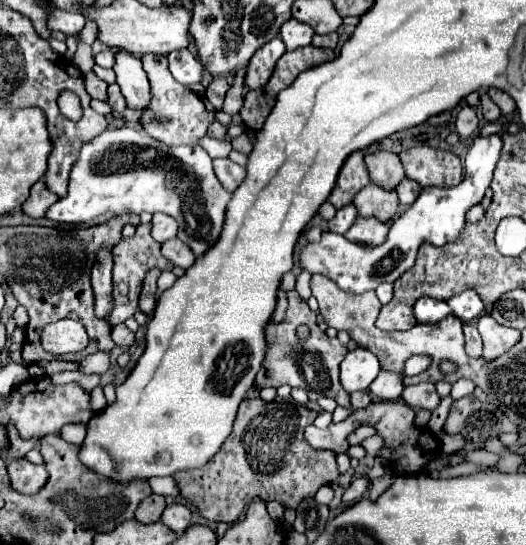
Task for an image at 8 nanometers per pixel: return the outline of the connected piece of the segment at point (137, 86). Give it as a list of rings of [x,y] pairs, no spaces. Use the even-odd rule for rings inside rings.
[[[117,52],[113,70],[127,104],[143,110],[149,102],[149,82],[141,68],[141,60],[129,52]]]

